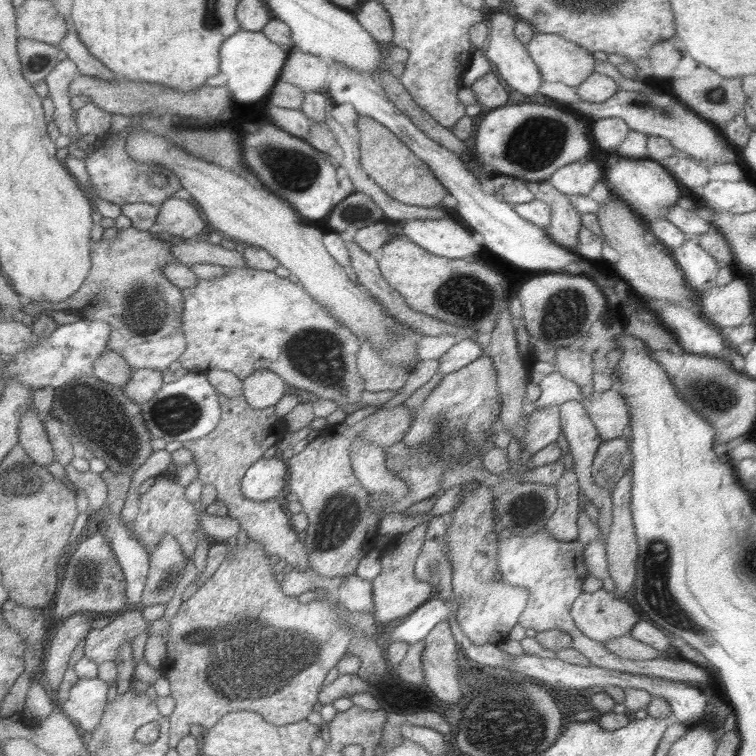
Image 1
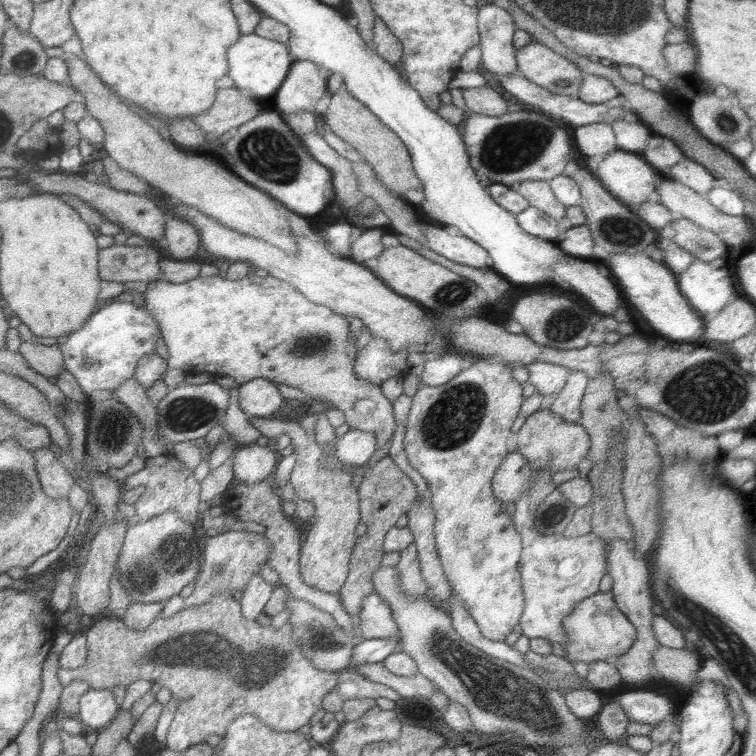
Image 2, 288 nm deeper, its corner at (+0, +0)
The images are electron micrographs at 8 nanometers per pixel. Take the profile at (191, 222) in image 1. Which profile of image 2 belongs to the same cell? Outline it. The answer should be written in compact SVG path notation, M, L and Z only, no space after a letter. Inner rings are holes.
M165 218L165 242L167 242L167 254L175 262L189 260L199 250L197 230L191 228L191 224L173 218Z

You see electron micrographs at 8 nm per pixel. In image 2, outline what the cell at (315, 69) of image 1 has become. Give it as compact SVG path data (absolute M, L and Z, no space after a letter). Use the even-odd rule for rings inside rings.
M299 60L291 64L285 80L281 82L275 98L279 114L315 112L315 104L327 88L327 78L321 68L311 60Z

